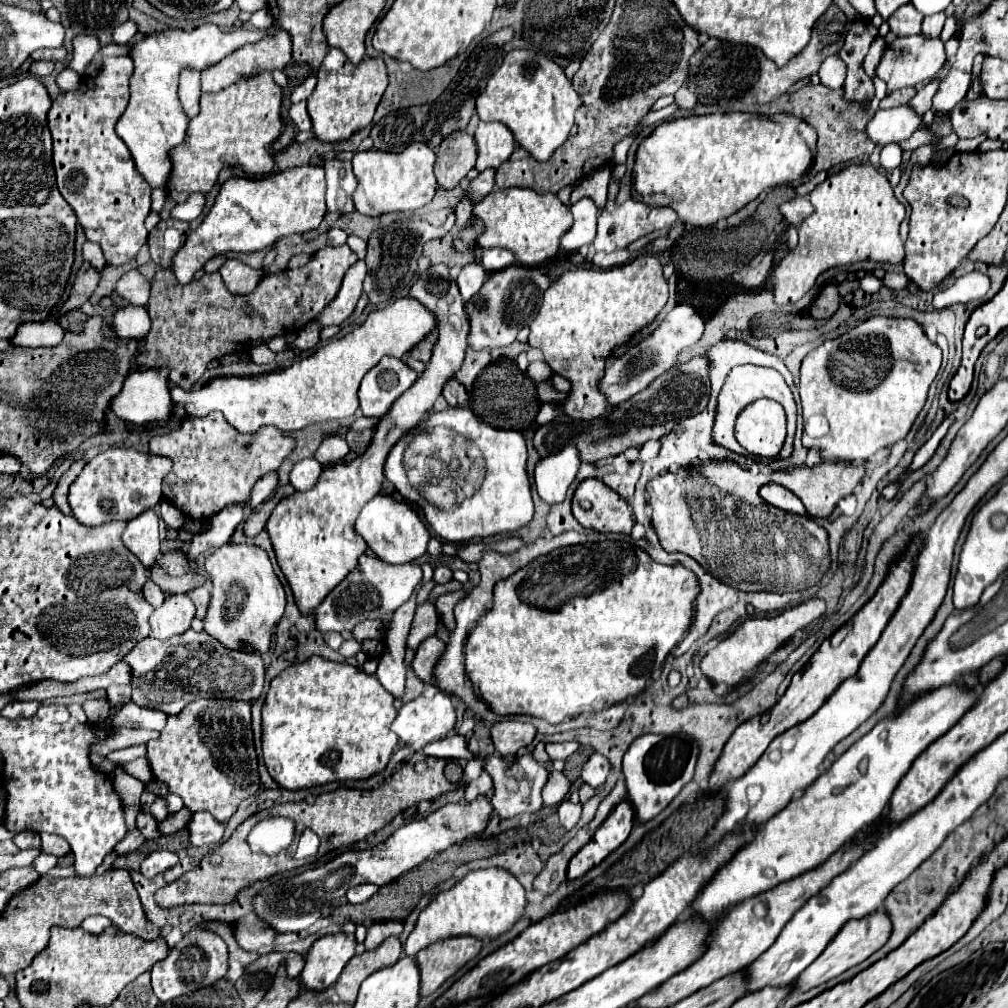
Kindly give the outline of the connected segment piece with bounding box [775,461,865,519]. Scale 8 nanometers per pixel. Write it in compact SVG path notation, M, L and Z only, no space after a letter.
M823 461L821 465L815 465L815 467L801 465L801 467L795 467L793 471L779 471L779 481L775 481L775 483L793 491L803 501L809 517L825 519L833 513L839 499L853 493L855 485L863 479L863 475L865 475L863 465L845 465L841 461L837 461L837 463Z

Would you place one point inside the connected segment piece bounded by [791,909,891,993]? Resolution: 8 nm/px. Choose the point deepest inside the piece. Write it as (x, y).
(857, 940)

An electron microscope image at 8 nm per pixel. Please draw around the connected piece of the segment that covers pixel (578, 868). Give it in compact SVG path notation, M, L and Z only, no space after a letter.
M623 799L603 821L603 825L595 831L593 839L571 859L569 863L569 879L577 879L595 867L605 855L617 849L633 829L633 807L627 799Z

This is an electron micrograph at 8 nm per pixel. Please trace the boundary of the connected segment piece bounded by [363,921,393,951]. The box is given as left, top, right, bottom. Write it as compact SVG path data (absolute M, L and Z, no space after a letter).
M385 921L385 923L379 923L379 925L373 925L373 927L369 927L369 931L367 931L367 939L365 939L365 949L367 951L373 951L385 937L389 937L393 931L391 931L391 925L393 921Z

